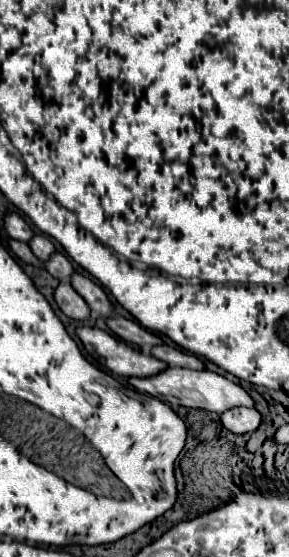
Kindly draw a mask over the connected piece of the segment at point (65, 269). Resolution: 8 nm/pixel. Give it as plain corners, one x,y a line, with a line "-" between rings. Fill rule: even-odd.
54,252
54,254
50,256
50,260
46,262
46,270
48,270
54,278
58,278
60,282
68,282
68,276
74,272
72,264
68,262
68,258
66,258
64,254
60,254
60,252

